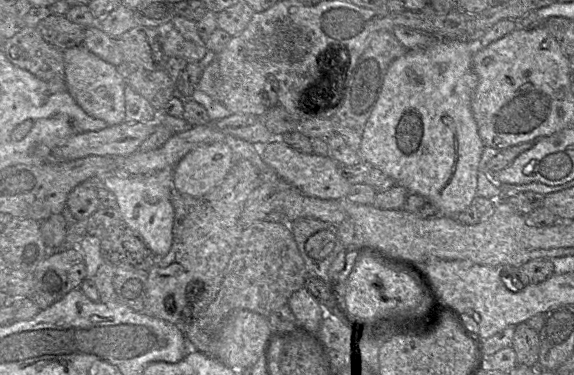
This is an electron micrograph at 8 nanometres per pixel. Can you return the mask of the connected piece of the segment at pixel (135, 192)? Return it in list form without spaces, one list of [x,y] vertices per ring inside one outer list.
[[[168,168],[144,176],[107,175],[103,188],[111,191],[117,201],[122,222],[138,232],[157,256],[165,256],[173,242],[174,207],[171,203],[174,168]]]

